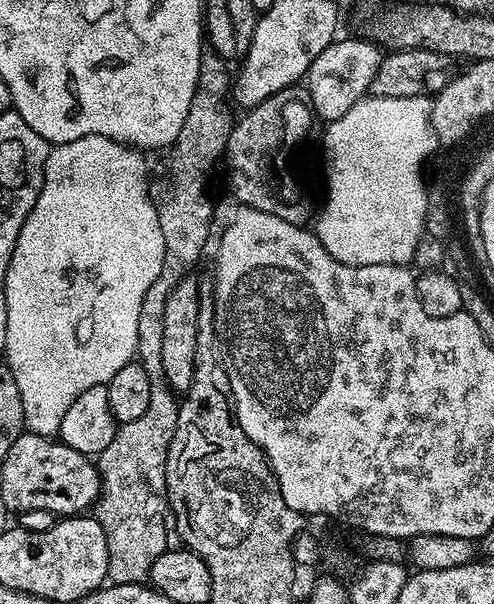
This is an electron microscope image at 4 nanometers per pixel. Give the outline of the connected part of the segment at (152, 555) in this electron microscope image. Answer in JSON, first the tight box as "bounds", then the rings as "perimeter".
{"bounds":[93,54,233,584],"perimeter":[[[200,54],[199,79],[193,92],[193,104],[189,104],[189,116],[185,116],[185,124],[181,124],[177,140],[169,147],[171,198],[158,203],[161,236],[165,236],[165,260],[157,280],[149,292],[145,292],[145,300],[141,300],[141,312],[137,316],[137,358],[146,367],[151,384],[149,408],[145,408],[138,420],[122,423],[116,429],[109,448],[97,455],[99,499],[95,501],[93,517],[107,532],[107,577],[115,584],[146,583],[151,576],[153,560],[169,548],[167,457],[173,432],[177,432],[180,399],[167,385],[163,375],[161,336],[169,296],[177,283],[192,273],[191,269],[202,256],[203,245],[211,234],[211,217],[215,214],[215,206],[211,203],[211,173],[227,153],[227,141],[233,125],[232,107],[229,105],[233,78],[230,73],[227,75],[227,66],[220,54]]]}

